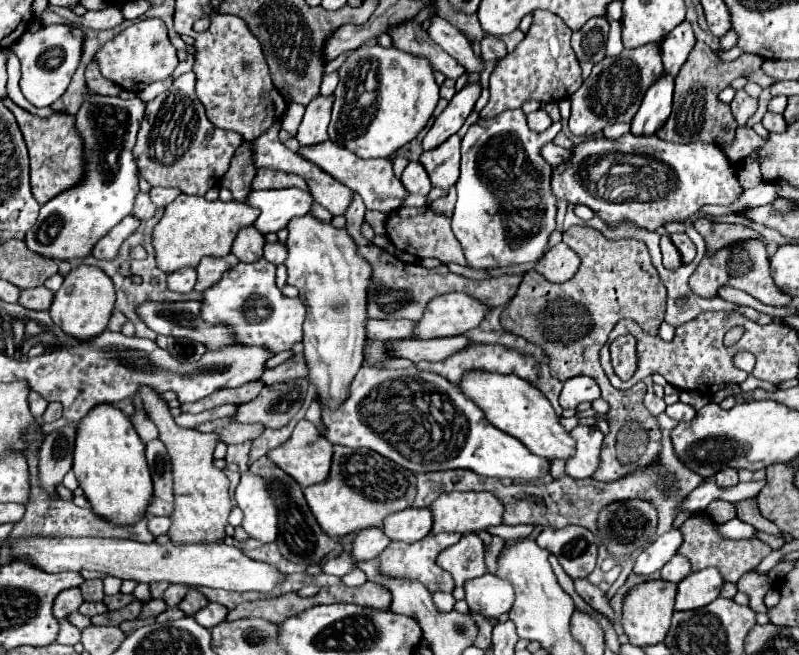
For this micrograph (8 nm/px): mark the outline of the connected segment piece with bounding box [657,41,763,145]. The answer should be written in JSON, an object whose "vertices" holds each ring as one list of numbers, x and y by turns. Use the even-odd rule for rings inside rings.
{"vertices":[[701,41,695,43,693,51,689,53,687,61,683,63,681,71,675,77,675,97,673,97,673,113,667,119,665,127,657,133,659,139,671,141,671,143,695,143,695,141,705,141,705,143,717,143,725,145,735,139,735,129,737,123,731,115,731,107,723,101,719,101,719,93,731,85,737,77,743,77,747,73,753,73,761,67,763,59,757,55,743,53,731,63,719,61,711,47]]}

